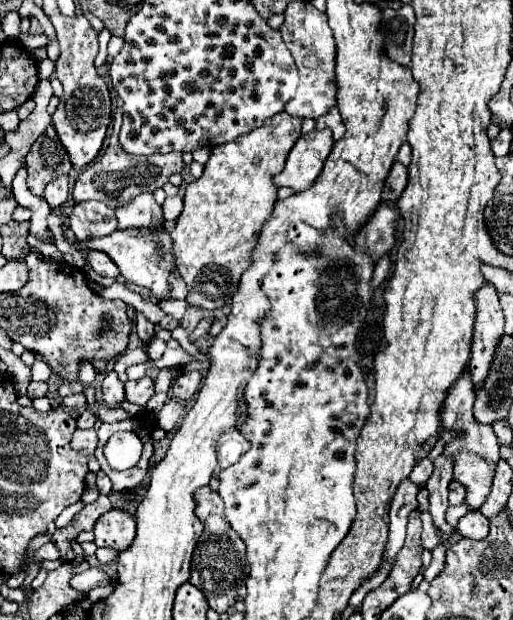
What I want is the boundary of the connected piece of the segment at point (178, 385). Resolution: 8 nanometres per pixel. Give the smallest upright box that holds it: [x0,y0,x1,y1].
[174,370,202,400]

